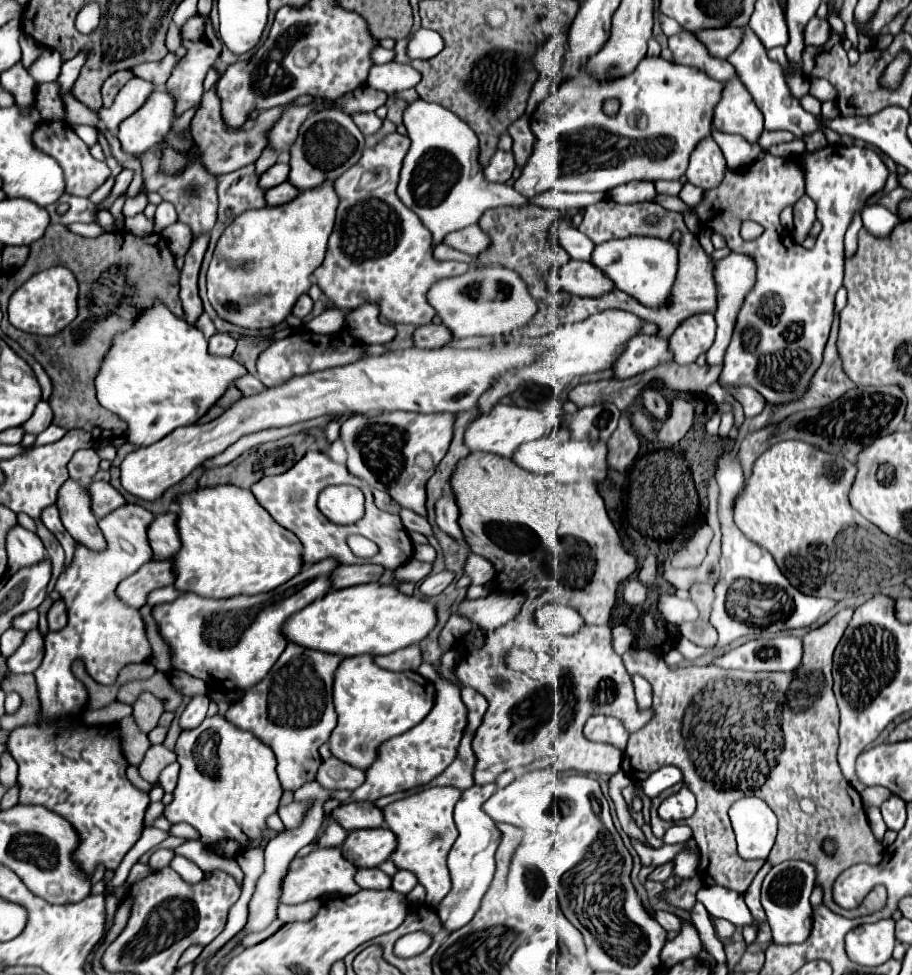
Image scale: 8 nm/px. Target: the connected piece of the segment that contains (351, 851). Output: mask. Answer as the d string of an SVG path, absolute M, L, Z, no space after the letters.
M387 827L353 829L341 845L343 857L355 867L377 867L395 851L395 835Z

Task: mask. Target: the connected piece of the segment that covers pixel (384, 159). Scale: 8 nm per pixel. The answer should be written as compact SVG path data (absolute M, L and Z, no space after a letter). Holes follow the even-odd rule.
M389 133L375 147L363 149L361 159L335 181L341 203L335 229L329 237L327 257L315 271L315 279L327 299L341 309L357 309L371 301L391 323L425 325L435 317L435 311L431 311L431 305L425 301L427 289L439 281L439 277L465 273L469 265L435 261L429 229L399 201L395 185L399 181L399 163L407 153L407 145L409 139L405 135ZM379 169L383 169L385 181L369 185L363 177L377 177L381 175Z

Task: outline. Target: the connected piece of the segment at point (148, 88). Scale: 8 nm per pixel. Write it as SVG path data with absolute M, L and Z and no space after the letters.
M133 77L115 97L113 105L109 109L101 107L97 111L99 121L107 127L107 129L117 129L121 121L125 121L129 115L133 115L145 101L147 95L155 89L155 85L151 85L145 79L137 79Z

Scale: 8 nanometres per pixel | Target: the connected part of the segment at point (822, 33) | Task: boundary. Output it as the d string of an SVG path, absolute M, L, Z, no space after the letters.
M813 17L809 23L807 23L807 27L805 27L805 45L815 45L815 47L819 47L819 45L823 45L825 41L827 41L827 33L829 33L829 23L827 23L827 19L817 19L817 17Z

